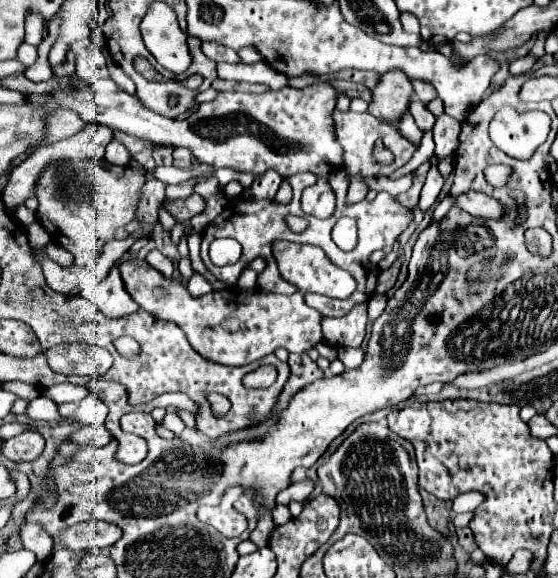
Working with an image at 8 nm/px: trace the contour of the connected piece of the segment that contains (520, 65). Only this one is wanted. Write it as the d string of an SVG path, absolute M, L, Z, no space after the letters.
M526 55L510 63L509 72L512 75L520 75L523 73L527 73L532 69L535 63L536 63L535 57L531 55Z

